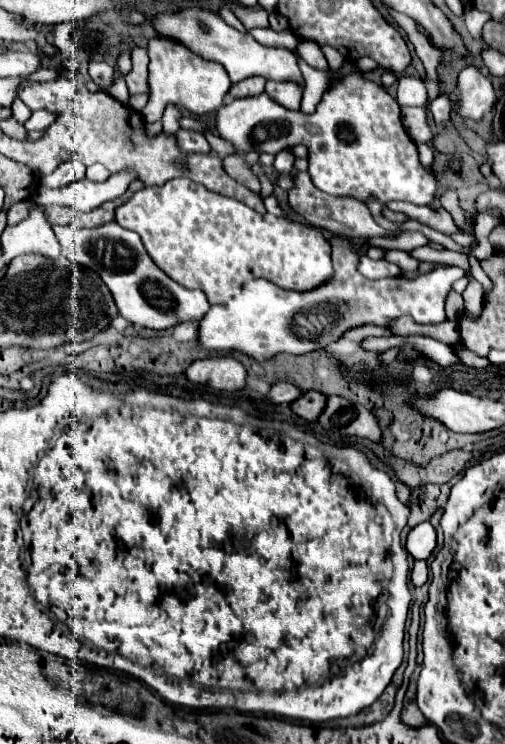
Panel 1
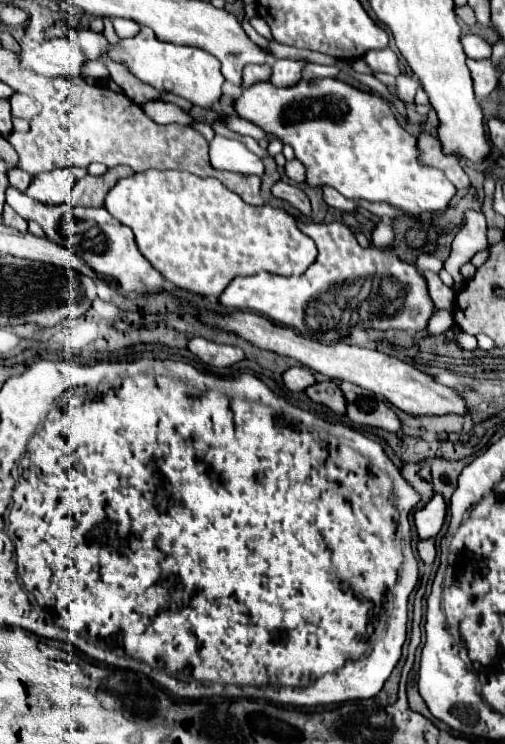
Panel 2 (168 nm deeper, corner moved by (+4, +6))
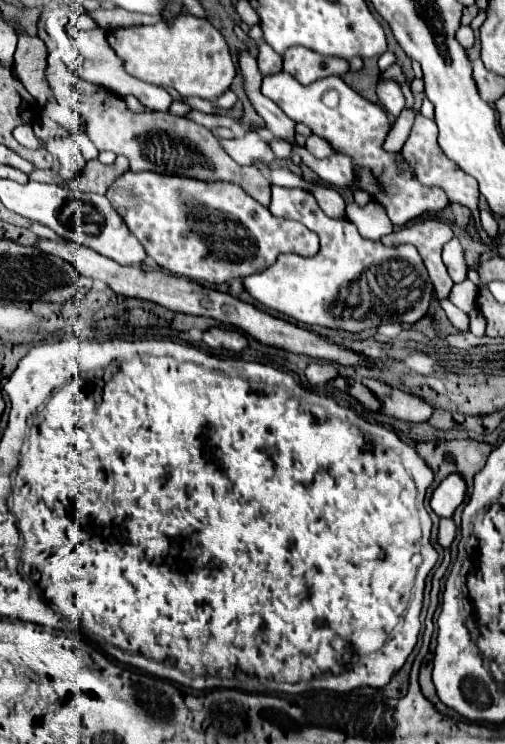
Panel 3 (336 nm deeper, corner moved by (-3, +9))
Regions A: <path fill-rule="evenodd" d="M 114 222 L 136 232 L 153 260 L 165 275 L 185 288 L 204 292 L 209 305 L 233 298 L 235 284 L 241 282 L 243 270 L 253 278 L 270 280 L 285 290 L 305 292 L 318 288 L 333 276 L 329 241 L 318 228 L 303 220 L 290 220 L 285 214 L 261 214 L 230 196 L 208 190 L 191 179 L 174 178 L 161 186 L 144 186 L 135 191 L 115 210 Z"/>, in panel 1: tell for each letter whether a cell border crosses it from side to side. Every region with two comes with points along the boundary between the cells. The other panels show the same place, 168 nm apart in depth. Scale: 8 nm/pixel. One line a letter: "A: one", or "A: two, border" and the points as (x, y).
A: one

